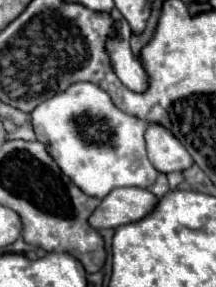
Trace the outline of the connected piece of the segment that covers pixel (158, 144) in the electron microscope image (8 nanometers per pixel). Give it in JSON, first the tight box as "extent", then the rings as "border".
{"extent":[145,123,193,175],"border":[[[149,123],[145,141],[149,159],[159,173],[167,175],[173,171],[185,171],[193,165],[193,159],[187,149],[165,127]]]}

